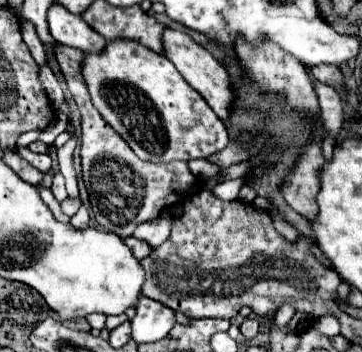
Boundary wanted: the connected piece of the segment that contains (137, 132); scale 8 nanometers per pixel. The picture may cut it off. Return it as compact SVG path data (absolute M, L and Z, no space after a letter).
M130 39L108 41L102 53L86 53L80 67L92 105L140 159L154 163L174 159L190 161L198 157L210 157L212 153L222 151L230 143L224 123L218 121L218 115L208 107L204 97L186 83L186 79L176 71L170 59L166 59L156 51L150 51L138 41Z

